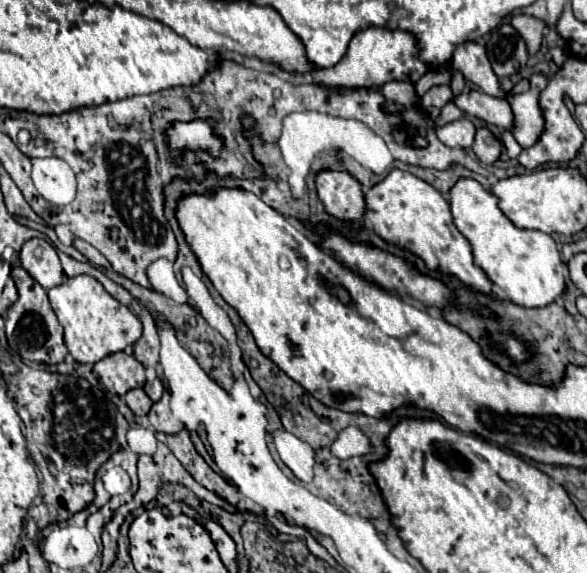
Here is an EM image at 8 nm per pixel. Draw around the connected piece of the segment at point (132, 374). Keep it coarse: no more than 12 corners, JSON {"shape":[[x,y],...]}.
{"shape":[[124,351],[94,365],[106,389],[126,395],[144,387],[144,365]]}

